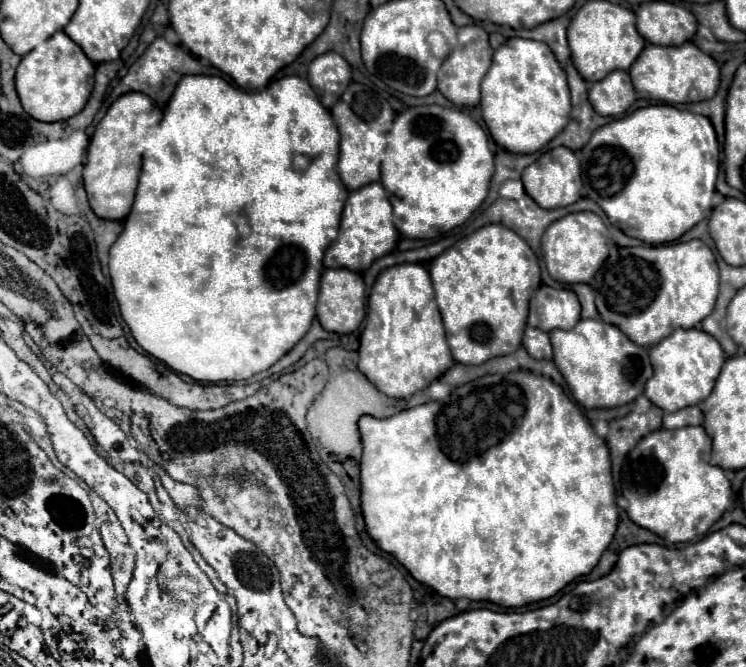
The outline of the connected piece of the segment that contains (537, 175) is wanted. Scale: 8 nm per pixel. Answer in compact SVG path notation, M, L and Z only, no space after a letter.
M553 148L539 156L539 160L525 168L523 172L523 186L525 192L541 206L541 208L563 208L581 198L581 168L579 160L575 158L573 150L569 148Z

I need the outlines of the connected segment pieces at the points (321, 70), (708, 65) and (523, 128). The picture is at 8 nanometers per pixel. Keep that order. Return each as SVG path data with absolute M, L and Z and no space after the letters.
M327 52L327 54L317 56L309 64L307 78L313 90L317 92L319 102L325 108L331 108L351 82L351 66L341 54Z
M685 42L681 46L655 46L647 44L641 56L633 62L631 80L635 90L651 100L661 100L667 104L687 104L701 102L715 96L719 88L719 66L715 60L701 52L693 42Z
M509 38L493 54L493 64L481 82L481 114L491 138L513 154L533 154L553 140L569 120L571 96L555 54L545 42Z

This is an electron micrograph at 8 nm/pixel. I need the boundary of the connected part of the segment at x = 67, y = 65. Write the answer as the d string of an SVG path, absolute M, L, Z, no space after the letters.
M55 32L49 40L41 42L29 54L21 58L15 74L17 94L29 116L41 122L69 120L83 110L93 90L95 64L85 56L85 52L65 36L65 32Z

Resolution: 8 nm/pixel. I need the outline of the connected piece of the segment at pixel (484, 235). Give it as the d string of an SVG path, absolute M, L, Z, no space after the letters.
M487 224L437 256L429 274L455 362L477 366L521 346L529 301L541 285L535 254L521 236L507 226Z

